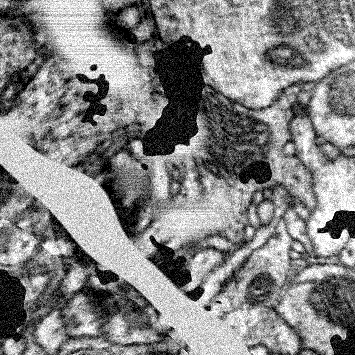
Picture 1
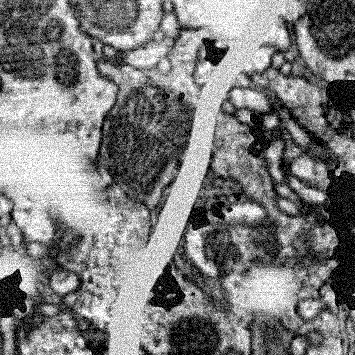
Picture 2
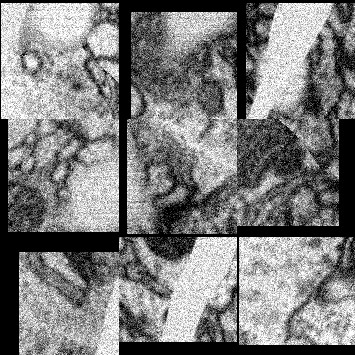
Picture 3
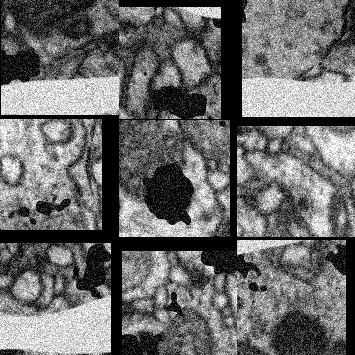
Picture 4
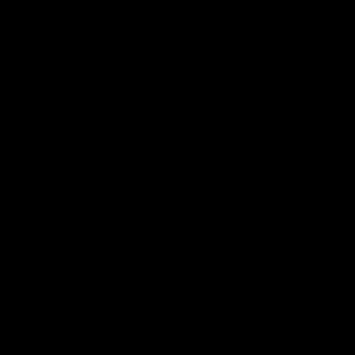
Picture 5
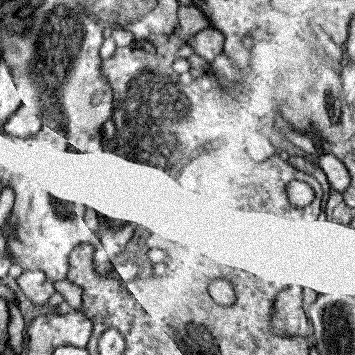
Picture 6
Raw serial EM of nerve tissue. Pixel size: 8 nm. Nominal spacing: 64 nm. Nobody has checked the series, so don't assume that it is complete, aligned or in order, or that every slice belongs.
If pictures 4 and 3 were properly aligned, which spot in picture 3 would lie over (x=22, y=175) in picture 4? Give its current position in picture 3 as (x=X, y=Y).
(x=39, y=74)

